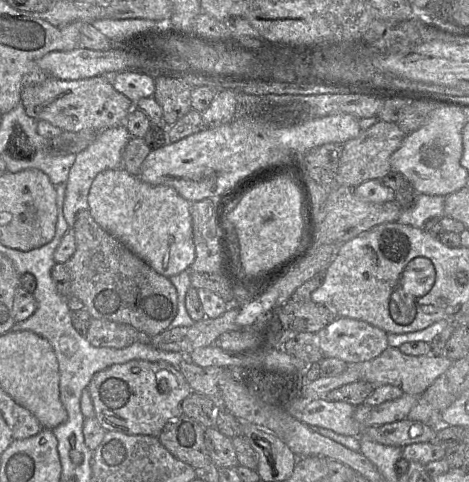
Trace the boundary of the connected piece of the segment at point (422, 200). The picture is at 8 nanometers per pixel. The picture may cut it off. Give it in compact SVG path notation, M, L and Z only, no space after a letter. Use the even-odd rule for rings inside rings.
M418 194L414 205L403 210L397 220L398 223L422 228L423 224L431 218L444 215L445 196Z

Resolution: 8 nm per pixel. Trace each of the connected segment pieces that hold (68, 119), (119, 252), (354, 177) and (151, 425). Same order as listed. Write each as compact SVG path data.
M95 76L80 80L60 80L49 77L39 84L29 85L21 91L21 101L28 116L47 121L63 131L84 129L103 131L125 123L134 108L133 103L112 85L111 76Z
M88 210L78 212L70 229L74 232L75 252L65 264L71 276L72 295L84 304L84 309L92 318L130 325L148 337L154 337L171 327L178 311L178 293L169 278L157 273L102 229Z
M378 120L366 130L351 140L343 143L343 151L339 161L336 185L344 185L355 188L359 184L372 179L380 179L390 169L390 157L400 146L405 138L405 133L396 122Z
M131 360L95 373L87 386L95 417L106 431L158 437L167 422L182 415L182 401L193 391L177 367L164 361Z

